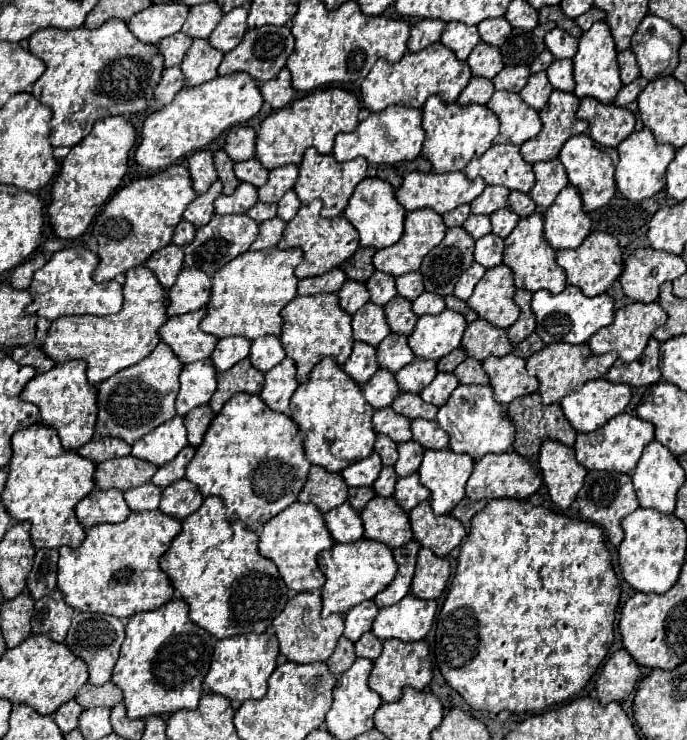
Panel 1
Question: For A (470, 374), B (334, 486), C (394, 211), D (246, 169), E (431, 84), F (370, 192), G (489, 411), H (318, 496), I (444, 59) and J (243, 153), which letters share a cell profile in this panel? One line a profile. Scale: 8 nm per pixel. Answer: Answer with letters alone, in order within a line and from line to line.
A
B H
C F
D
E I
G
J

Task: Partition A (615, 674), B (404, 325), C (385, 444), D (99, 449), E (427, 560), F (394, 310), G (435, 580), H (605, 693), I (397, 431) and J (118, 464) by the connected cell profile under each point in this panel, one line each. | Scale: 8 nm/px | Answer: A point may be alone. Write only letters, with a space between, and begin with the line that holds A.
A H
B F
C
D
E G
I
J

